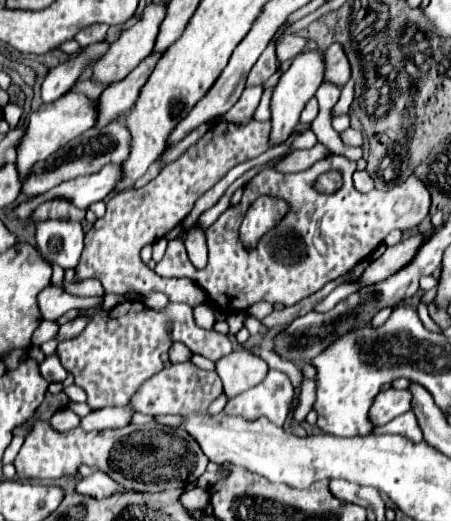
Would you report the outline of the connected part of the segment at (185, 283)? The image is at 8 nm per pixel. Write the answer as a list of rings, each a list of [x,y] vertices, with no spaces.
[[[219,121],[213,125],[213,129],[209,129],[195,145],[191,145],[177,161],[169,163],[153,181],[149,181],[145,187],[139,189],[129,189],[129,191],[121,191],[115,193],[109,201],[107,201],[107,213],[105,217],[97,219],[97,223],[93,225],[93,229],[85,235],[85,249],[83,249],[83,257],[81,257],[81,265],[77,265],[77,279],[87,279],[87,277],[97,277],[105,289],[105,293],[114,293],[124,295],[126,292],[133,290],[137,294],[144,295],[151,291],[161,291],[169,297],[171,303],[187,303],[187,305],[197,305],[205,301],[205,291],[191,279],[165,279],[159,277],[153,269],[149,269],[141,257],[139,251],[149,245],[155,243],[161,237],[165,237],[171,229],[175,229],[177,225],[181,225],[181,221],[191,213],[195,201],[207,191],[211,189],[219,179],[223,179],[227,175],[229,169],[233,169],[235,165],[249,161],[253,157],[259,157],[261,153],[265,153],[269,149],[269,131],[271,125],[269,123],[259,123],[259,121],[251,121],[247,125],[235,125],[235,123],[225,123]]]

